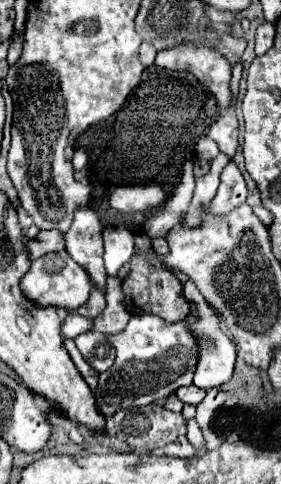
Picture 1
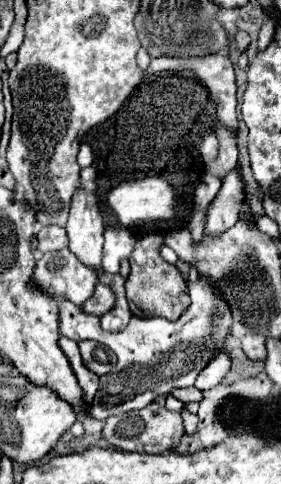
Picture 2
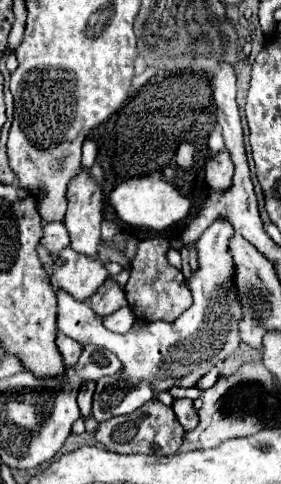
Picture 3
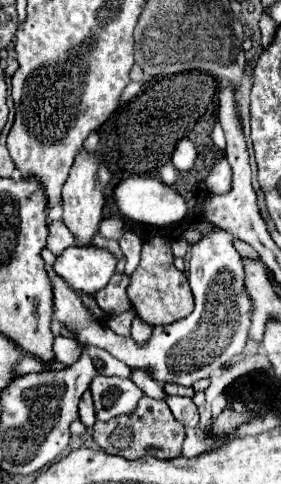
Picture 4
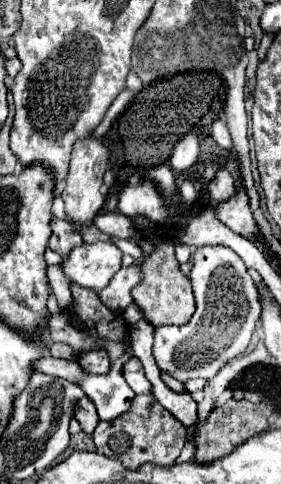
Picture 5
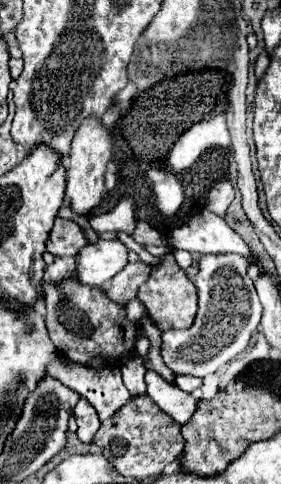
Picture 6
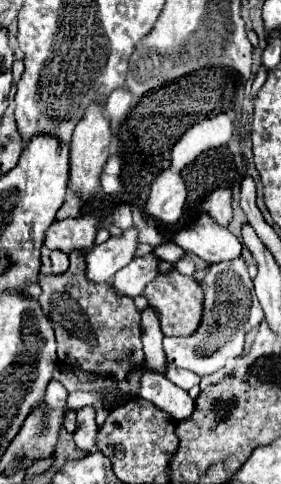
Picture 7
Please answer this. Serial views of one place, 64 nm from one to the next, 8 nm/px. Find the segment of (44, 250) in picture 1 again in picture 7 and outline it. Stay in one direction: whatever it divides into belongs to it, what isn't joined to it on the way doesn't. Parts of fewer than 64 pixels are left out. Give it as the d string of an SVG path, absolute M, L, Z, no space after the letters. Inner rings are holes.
M104 212L84 214L80 218L66 218L54 220L46 232L44 246L48 250L60 250L70 254L72 250L88 250L94 246L96 238L96 224L104 218Z

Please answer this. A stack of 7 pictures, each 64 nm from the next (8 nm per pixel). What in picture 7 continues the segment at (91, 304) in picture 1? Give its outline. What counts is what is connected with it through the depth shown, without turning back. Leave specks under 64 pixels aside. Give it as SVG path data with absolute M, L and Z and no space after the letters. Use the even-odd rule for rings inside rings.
M150 252L146 256L134 258L128 266L124 266L120 272L116 272L112 280L112 288L118 296L136 298L142 294L144 284L152 282L154 276L158 276L158 258Z

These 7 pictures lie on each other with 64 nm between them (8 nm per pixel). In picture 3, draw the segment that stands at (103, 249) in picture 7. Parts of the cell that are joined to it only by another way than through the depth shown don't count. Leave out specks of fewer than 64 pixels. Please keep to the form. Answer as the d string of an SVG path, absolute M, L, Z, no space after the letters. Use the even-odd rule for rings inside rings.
M64 248L62 252L52 254L50 258L50 270L48 264L42 264L48 276L56 280L58 290L68 292L80 302L88 300L108 278L108 270L104 268L104 262L100 258L92 260L84 254L72 252L72 248Z

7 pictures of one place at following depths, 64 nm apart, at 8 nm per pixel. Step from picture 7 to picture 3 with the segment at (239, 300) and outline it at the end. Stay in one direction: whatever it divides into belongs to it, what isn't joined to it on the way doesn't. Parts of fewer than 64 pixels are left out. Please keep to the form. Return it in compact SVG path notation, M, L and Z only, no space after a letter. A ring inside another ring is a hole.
M216 220L200 236L196 244L200 268L188 280L194 304L184 310L184 314L180 314L174 322L136 320L126 334L114 334L102 326L100 316L88 304L74 300L72 296L68 296L68 292L56 292L58 332L74 338L80 344L98 344L106 350L112 350L124 364L124 368L114 376L98 380L92 418L104 422L112 416L122 416L138 410L150 398L154 398L156 392L170 390L172 386L190 388L198 382L202 374L222 364L232 352L238 350L238 320L242 316L242 308L236 296L236 288L232 284L234 264L232 256L228 254L228 238L232 234L234 228L232 224L228 224L228 220ZM112 410L114 414L110 414Z

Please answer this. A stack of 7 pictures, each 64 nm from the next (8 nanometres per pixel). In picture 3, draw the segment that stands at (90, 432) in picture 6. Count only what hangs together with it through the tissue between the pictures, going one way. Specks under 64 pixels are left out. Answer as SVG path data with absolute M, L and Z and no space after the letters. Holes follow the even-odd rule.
M88 380L88 384L82 384L80 386L80 392L78 392L78 406L80 406L80 412L82 416L90 416L92 412L92 394L96 390L96 380Z

